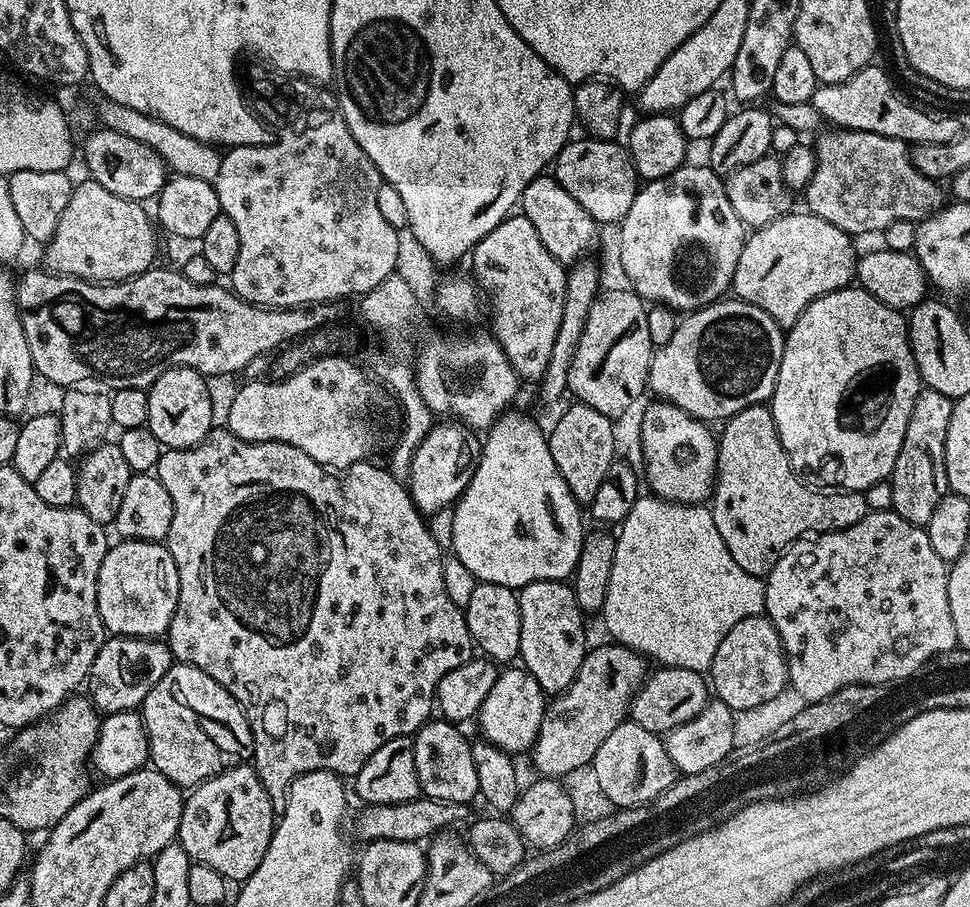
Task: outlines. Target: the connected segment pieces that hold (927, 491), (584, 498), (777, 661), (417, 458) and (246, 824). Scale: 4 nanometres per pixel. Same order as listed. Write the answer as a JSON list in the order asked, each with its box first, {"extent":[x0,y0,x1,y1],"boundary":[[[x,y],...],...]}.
[{"extent":[890,388,954,526],"boundary":[[[924,388],[910,410],[910,422],[906,426],[906,438],[902,438],[902,450],[898,450],[898,462],[890,477],[892,485],[892,507],[906,522],[926,526],[934,514],[938,502],[949,495],[946,476],[947,426],[954,401],[938,390]]]},{"extent":[547,402,617,506],"boundary":[[[572,402],[557,418],[552,432],[550,428],[547,433],[554,466],[558,466],[566,486],[570,486],[570,494],[574,494],[577,504],[581,506],[591,505],[602,478],[606,478],[606,470],[610,470],[612,461],[617,459],[616,432],[612,424],[613,421],[606,414],[598,414],[598,410],[590,406]]]},{"extent":[710,615,788,713],"boundary":[[[767,615],[742,618],[742,622],[738,622],[738,626],[734,626],[734,630],[726,634],[726,638],[722,638],[722,643],[714,653],[710,688],[715,699],[737,713],[777,697],[787,687],[788,659],[784,657],[784,647],[778,630],[770,623]]]},{"extent":[406,422,478,514],"boundary":[[[436,422],[414,450],[406,487],[416,509],[422,514],[435,514],[451,509],[466,490],[478,459],[478,436],[459,422]]]},{"extent":[178,763,273,882],"boundary":[[[243,763],[237,768],[227,768],[225,772],[205,780],[187,793],[180,819],[178,842],[195,863],[218,870],[218,874],[222,874],[229,882],[243,882],[250,874],[254,874],[254,870],[258,870],[258,862],[262,862],[270,846],[273,827],[272,799],[266,794],[255,767]]]}]

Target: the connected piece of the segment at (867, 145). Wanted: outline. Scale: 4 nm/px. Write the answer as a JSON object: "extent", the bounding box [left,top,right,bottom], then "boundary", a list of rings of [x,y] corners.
{"extent":[806,128,945,238],"boundary":[[[849,128],[828,131],[832,132],[825,131],[814,144],[816,165],[806,189],[806,208],[826,218],[830,226],[838,226],[853,238],[867,232],[880,234],[899,220],[922,221],[945,203],[943,187],[916,169],[904,141]]]}

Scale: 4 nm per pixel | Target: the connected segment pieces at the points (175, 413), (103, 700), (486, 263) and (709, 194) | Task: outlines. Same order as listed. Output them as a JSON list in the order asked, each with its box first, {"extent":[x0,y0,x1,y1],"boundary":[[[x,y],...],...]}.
[{"extent":[147,368,213,449],"boundary":[[[171,368],[147,389],[150,402],[147,427],[165,449],[193,448],[208,439],[213,431],[212,396],[208,393],[208,384],[209,381],[198,370]]]},{"extent":[86,635,173,714],"boundary":[[[109,635],[98,650],[98,658],[94,658],[86,695],[101,714],[131,712],[143,705],[146,694],[154,690],[158,678],[162,678],[162,674],[166,674],[173,663],[172,652],[163,639]]]},{"extent":[470,214,568,381],"boundary":[[[510,214],[486,238],[477,242],[470,253],[472,272],[479,291],[488,295],[492,303],[491,335],[502,346],[510,366],[514,366],[521,381],[539,381],[546,370],[546,362],[550,362],[550,353],[554,347],[554,338],[558,334],[558,326],[562,323],[562,306],[566,302],[566,286],[568,273],[565,265],[558,263],[554,254],[542,246],[542,238],[538,238],[538,230],[522,214]]]},{"extent":[618,163,746,310],"boundary":[[[689,163],[666,178],[647,181],[637,191],[634,206],[618,225],[620,231],[620,268],[629,280],[631,291],[656,306],[673,310],[695,310],[714,304],[731,289],[738,254],[746,239],[744,223],[734,214],[726,198],[724,181],[707,166]]]}]

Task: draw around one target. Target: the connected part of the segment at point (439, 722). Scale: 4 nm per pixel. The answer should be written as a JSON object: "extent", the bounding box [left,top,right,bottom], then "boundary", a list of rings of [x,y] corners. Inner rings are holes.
{"extent":[414,718,480,804],"boundary":[[[443,718],[429,719],[416,733],[414,746],[414,766],[418,770],[418,782],[423,795],[441,800],[444,804],[473,803],[480,796],[478,772],[475,770],[472,745],[469,738],[459,732],[455,723]]]}

